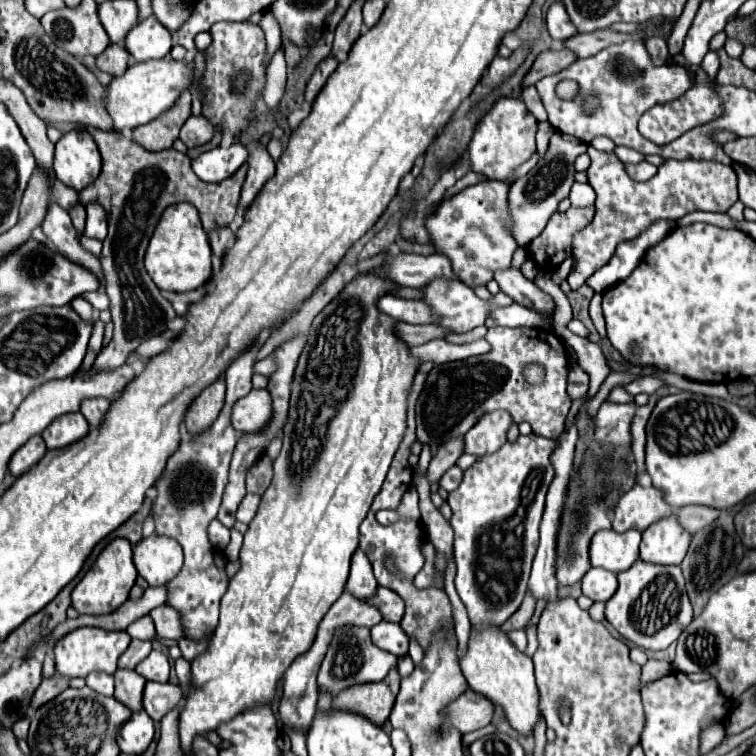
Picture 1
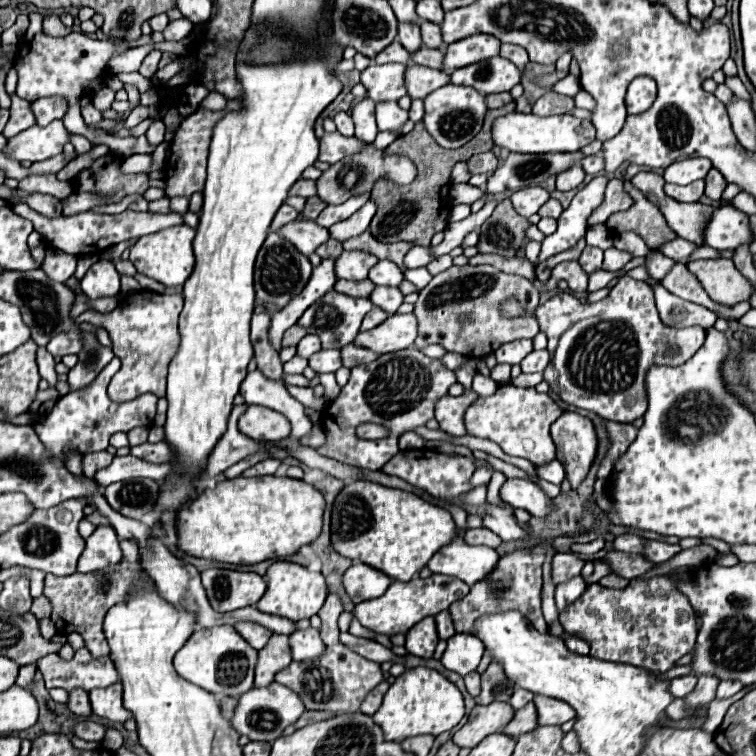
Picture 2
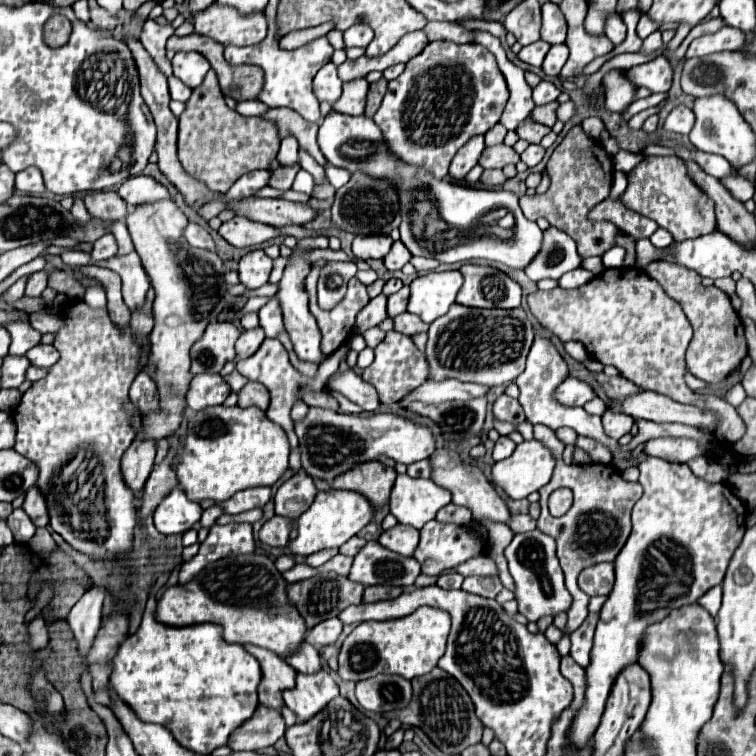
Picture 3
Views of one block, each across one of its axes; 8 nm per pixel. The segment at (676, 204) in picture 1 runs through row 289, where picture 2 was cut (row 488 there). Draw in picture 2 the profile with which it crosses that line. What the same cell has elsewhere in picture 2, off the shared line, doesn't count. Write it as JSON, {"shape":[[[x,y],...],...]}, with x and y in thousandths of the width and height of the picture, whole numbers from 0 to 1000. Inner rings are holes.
{"shape":[[[746,544],[738,558],[728,563],[728,577],[735,587],[735,608],[746,614],[757,648],[765,648],[780,622],[772,616],[783,616],[791,593],[783,556],[762,545]]]}

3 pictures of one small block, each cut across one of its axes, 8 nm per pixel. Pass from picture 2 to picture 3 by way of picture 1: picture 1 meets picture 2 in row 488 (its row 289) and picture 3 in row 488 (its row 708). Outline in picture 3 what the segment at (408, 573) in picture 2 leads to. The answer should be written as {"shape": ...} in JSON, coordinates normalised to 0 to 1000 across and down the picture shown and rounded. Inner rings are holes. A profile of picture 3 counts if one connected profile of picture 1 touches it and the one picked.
{"shape":[[[286,537],[270,540],[270,545],[246,542],[246,553],[243,587],[228,608],[228,619],[251,661],[280,659],[294,664],[325,646],[360,643],[381,622],[384,587],[378,571],[360,561],[344,540]]]}

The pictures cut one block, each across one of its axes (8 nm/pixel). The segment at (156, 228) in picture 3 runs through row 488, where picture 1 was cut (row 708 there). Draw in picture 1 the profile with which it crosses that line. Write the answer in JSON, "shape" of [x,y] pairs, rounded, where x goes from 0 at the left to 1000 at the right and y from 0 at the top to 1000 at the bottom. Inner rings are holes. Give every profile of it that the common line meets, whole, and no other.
{"shape":[[[156,884],[151,889],[151,899],[153,899],[153,915],[151,923],[159,926],[161,931],[167,931],[175,942],[185,939],[185,929],[188,929],[188,915],[190,915],[190,905],[193,899],[185,897],[185,892],[180,892],[172,884]]]}

